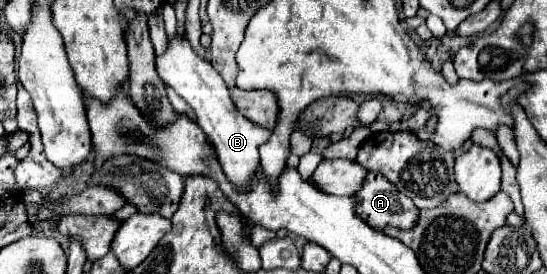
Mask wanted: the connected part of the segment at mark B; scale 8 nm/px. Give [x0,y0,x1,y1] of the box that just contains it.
[156,39,272,191]

